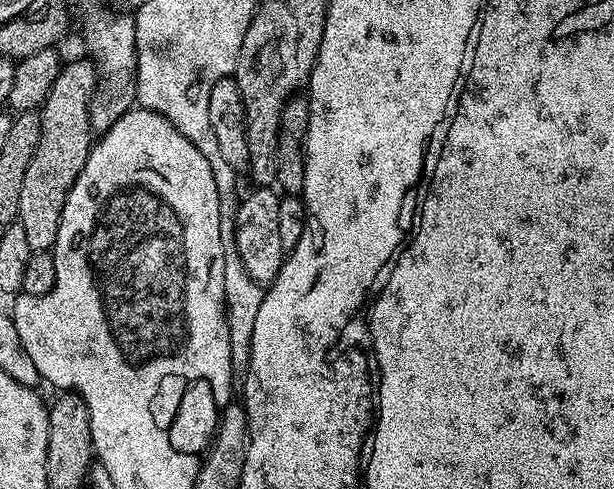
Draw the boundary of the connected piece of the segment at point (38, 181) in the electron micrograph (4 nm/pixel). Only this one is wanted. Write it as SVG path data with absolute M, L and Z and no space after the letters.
M66 61L62 65L59 76L55 76L55 84L51 84L51 92L47 92L47 100L39 108L41 115L39 148L35 148L35 156L31 156L31 164L27 164L27 172L23 175L23 192L19 195L19 212L17 213L23 233L27 235L27 244L31 244L34 251L52 251L55 240L59 236L59 220L63 216L63 204L79 172L83 172L83 164L87 164L87 156L91 149L89 101L97 83L97 68L92 61L84 61Z

